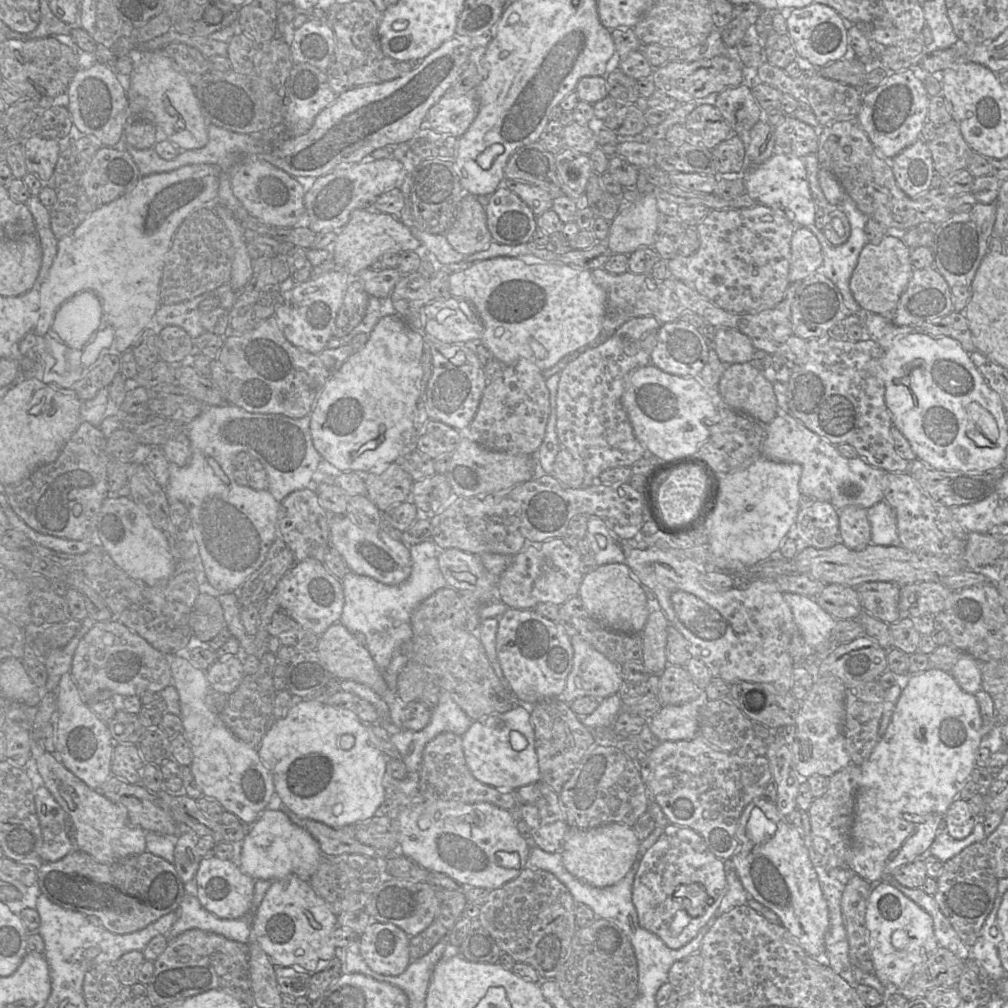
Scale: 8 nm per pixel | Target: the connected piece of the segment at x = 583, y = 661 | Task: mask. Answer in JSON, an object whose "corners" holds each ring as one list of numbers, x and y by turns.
{"corners":[[578,635,571,637,571,643,573,647,573,666,568,674,566,686,557,699,570,704,576,698,583,696,594,696,598,699,604,699,616,694,623,682,621,665,610,661]]}

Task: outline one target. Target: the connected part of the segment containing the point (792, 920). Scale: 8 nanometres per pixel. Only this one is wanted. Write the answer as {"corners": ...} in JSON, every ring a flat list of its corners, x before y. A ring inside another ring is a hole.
{"corners":[[761,797,744,808,736,838,738,848,731,860,749,897,772,910,808,955,825,961,828,905,798,829,779,812,776,804]]}

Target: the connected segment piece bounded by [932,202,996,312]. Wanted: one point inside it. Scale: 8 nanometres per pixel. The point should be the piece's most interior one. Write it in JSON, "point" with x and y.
{"point":[960,243]}

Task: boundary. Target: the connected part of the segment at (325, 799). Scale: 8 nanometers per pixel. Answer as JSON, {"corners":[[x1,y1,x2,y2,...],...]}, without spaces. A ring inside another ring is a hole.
{"corners":[[302,700,287,707,280,718,268,729,257,747,258,755,270,771,275,792,285,808,301,819,312,819,332,828,352,827,372,818,385,798,382,785,391,758,371,741,370,729,352,711,313,700],[352,735,353,746,343,750,338,746,339,737]]}

